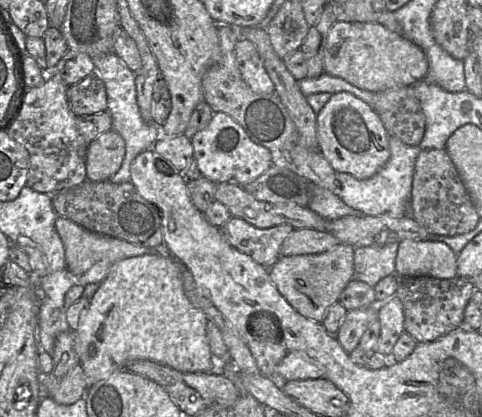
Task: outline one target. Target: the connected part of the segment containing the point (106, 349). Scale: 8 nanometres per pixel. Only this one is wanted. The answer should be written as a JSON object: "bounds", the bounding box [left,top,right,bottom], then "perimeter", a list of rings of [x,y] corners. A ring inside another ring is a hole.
{"bounds":[75,247,218,387],"perimeter":[[[163,247],[149,254],[116,262],[90,299],[87,311],[80,316],[75,332],[76,351],[86,386],[91,387],[113,372],[125,370],[129,361],[147,359],[186,373],[207,373],[218,369],[207,338],[207,316],[185,295],[181,263]]]}

